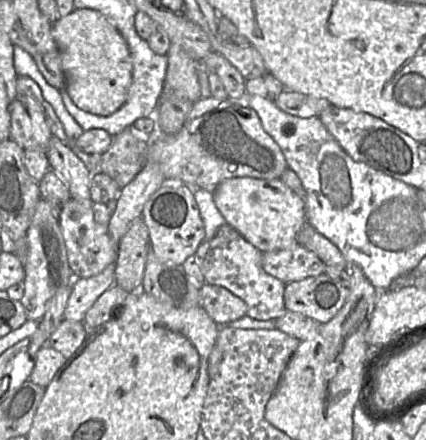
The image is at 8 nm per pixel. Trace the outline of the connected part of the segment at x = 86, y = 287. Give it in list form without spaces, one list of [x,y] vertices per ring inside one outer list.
[[[115,264],[89,278],[74,278],[71,293],[64,309],[64,320],[83,322],[86,312],[96,300],[115,283]]]

